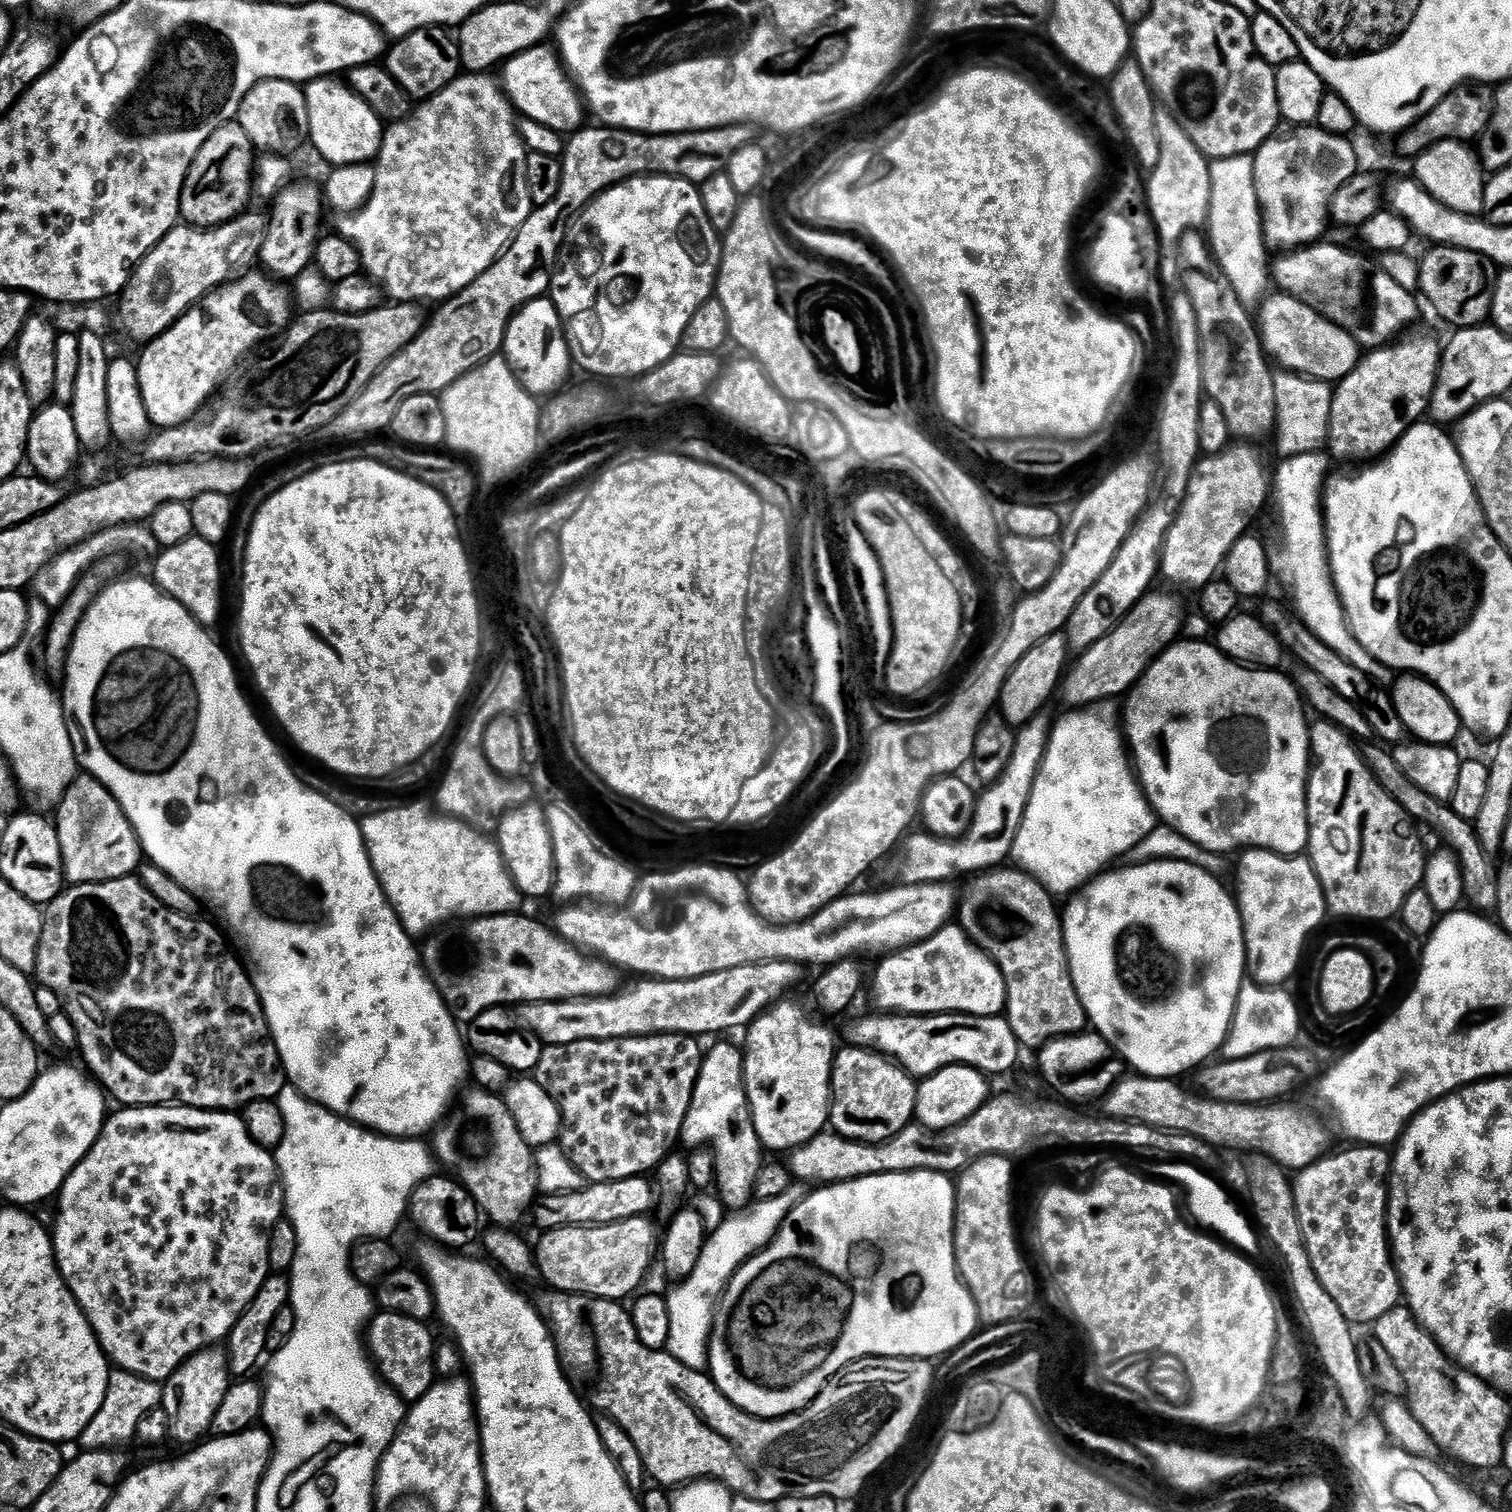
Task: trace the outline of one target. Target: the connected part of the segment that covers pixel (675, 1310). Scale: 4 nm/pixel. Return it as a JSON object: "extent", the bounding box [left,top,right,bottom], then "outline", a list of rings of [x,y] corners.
{"extent":[666,1182,806,1372],"outline":[[[792,1182],[778,1198],[766,1198],[749,1203],[743,1210],[729,1215],[722,1226],[711,1229],[704,1244],[698,1264],[689,1276],[683,1277],[666,1292],[670,1310],[670,1338],[667,1352],[682,1366],[690,1366],[699,1372],[708,1367],[708,1340],[712,1337],[712,1323],[716,1320],[716,1309],[724,1289],[749,1256],[755,1256],[772,1243],[785,1218],[804,1201],[806,1188],[803,1183]]]}

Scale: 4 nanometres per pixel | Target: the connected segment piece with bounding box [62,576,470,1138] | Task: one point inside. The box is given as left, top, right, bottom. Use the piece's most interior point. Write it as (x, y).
(155, 713)

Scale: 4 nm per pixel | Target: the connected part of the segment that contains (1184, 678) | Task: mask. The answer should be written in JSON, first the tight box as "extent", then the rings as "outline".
{"extent":[1122,640,1310,856],"outline":[[[1184,640],[1173,643],[1153,660],[1152,665],[1140,675],[1139,682],[1127,693],[1122,704],[1122,735],[1130,749],[1136,779],[1144,790],[1144,796],[1153,812],[1167,827],[1190,838],[1198,846],[1211,852],[1229,854],[1235,848],[1247,850],[1262,848],[1277,852],[1279,856],[1299,856],[1308,846],[1308,778],[1310,775],[1310,720],[1304,717],[1306,704],[1300,689],[1280,670],[1257,670],[1238,664],[1225,656],[1215,643],[1203,644],[1200,640]]]}

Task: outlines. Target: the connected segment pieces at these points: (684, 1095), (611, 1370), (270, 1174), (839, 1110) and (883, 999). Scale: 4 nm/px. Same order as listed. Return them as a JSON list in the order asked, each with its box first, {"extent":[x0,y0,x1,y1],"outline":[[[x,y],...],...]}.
[{"extent":[534,1032,705,1184],"outline":[[[663,1032],[661,1036],[623,1036],[613,1040],[579,1040],[569,1044],[545,1044],[542,1058],[538,1058],[538,1066],[534,1069],[534,1078],[554,1098],[560,1107],[560,1135],[559,1147],[564,1149],[566,1158],[584,1175],[585,1181],[597,1184],[598,1182],[618,1182],[622,1178],[634,1178],[652,1174],[682,1140],[686,1114],[690,1110],[690,1102],[694,1098],[696,1083],[700,1077],[700,1068],[704,1064],[705,1049],[700,1049],[701,1041],[695,1036],[685,1036],[682,1032]]]},{"extent":[543,1291,760,1498],"outline":[[[553,1291],[551,1295],[552,1297],[545,1302],[543,1311],[550,1325],[552,1339],[556,1342],[556,1353],[560,1356],[564,1375],[577,1393],[597,1413],[609,1416],[614,1422],[618,1422],[618,1426],[622,1426],[622,1430],[626,1430],[626,1434],[630,1434],[630,1442],[638,1446],[638,1454],[642,1454],[644,1459],[645,1473],[651,1479],[653,1476],[656,1479],[653,1481],[657,1485],[683,1486],[707,1478],[720,1481],[733,1493],[746,1498],[756,1498],[754,1484],[760,1484],[760,1481],[756,1480],[755,1473],[748,1472],[736,1460],[734,1464],[738,1466],[726,1466],[726,1454],[732,1454],[730,1448],[724,1444],[724,1442],[730,1442],[728,1436],[717,1431],[717,1428],[713,1428],[705,1415],[701,1413],[700,1408],[693,1405],[688,1394],[676,1388],[676,1384],[668,1384],[666,1380],[660,1382],[654,1378],[654,1384],[650,1382],[642,1384],[634,1380],[634,1372],[628,1374],[628,1324],[632,1320],[632,1314],[623,1303],[573,1292]]]},{"extent":[50,1106,286,1382],"outline":[[[124,1106],[116,1111],[120,1112],[113,1116],[111,1113],[105,1119],[100,1137],[60,1187],[60,1213],[56,1216],[56,1229],[53,1227],[50,1235],[56,1251],[56,1265],[60,1267],[62,1278],[80,1304],[80,1309],[86,1314],[105,1356],[117,1369],[163,1382],[169,1380],[194,1354],[227,1341],[238,1318],[250,1302],[254,1302],[254,1294],[262,1290],[262,1282],[266,1282],[270,1275],[268,1236],[286,1212],[284,1181],[280,1178],[275,1155],[250,1138],[243,1119],[235,1111],[187,1106]]]},{"extent":[831,1047,917,1144],"outline":[[[841,1047],[837,1051],[836,1060],[832,1064],[831,1127],[848,1140],[867,1140],[869,1144],[894,1138],[894,1134],[901,1132],[907,1124],[913,1123],[916,1114],[917,1081],[905,1068],[871,1048],[847,1047]]]},{"extent":[870,922,1007,1016],"outline":[[[949,922],[925,940],[885,956],[888,957],[876,968],[876,977],[870,980],[870,992],[872,988],[872,996],[881,1013],[939,1016],[941,1012],[961,1012],[964,1016],[998,1016],[1007,1009],[1006,982],[1002,970],[955,923]]]}]

